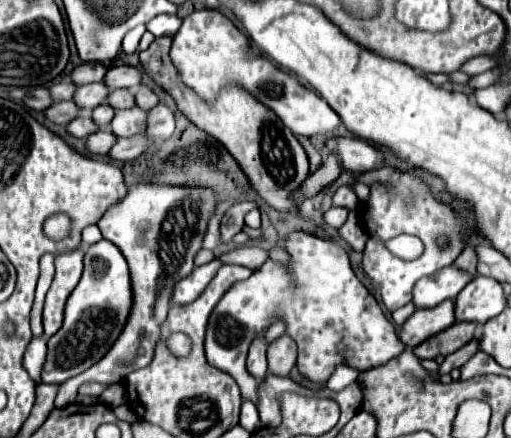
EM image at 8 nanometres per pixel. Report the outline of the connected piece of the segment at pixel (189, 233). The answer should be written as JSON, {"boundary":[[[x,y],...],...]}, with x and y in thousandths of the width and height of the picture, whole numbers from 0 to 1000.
{"boundary":[[[274,416],[254,425],[247,447],[196,498],[192,521],[200,539],[227,557],[250,594],[262,658],[262,712],[239,767],[223,781],[223,795],[215,795],[200,826],[117,877],[106,918],[110,932],[125,932],[149,918],[153,886],[168,872],[215,881],[239,872],[258,845],[294,831],[301,813],[301,785],[313,767],[313,740],[333,703],[333,658],[341,658],[356,630],[376,621],[380,584],[395,566],[403,534],[403,507],[419,493],[423,470],[427,452],[415,429]]]}

